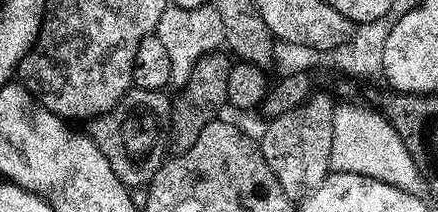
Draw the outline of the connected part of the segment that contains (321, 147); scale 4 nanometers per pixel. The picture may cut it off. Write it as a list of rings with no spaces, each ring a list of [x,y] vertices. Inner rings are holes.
[[[314,92],[301,105],[280,113],[268,122],[259,144],[271,171],[284,189],[308,191],[323,183],[331,170],[331,135],[333,134],[333,110],[335,101],[325,93]]]

